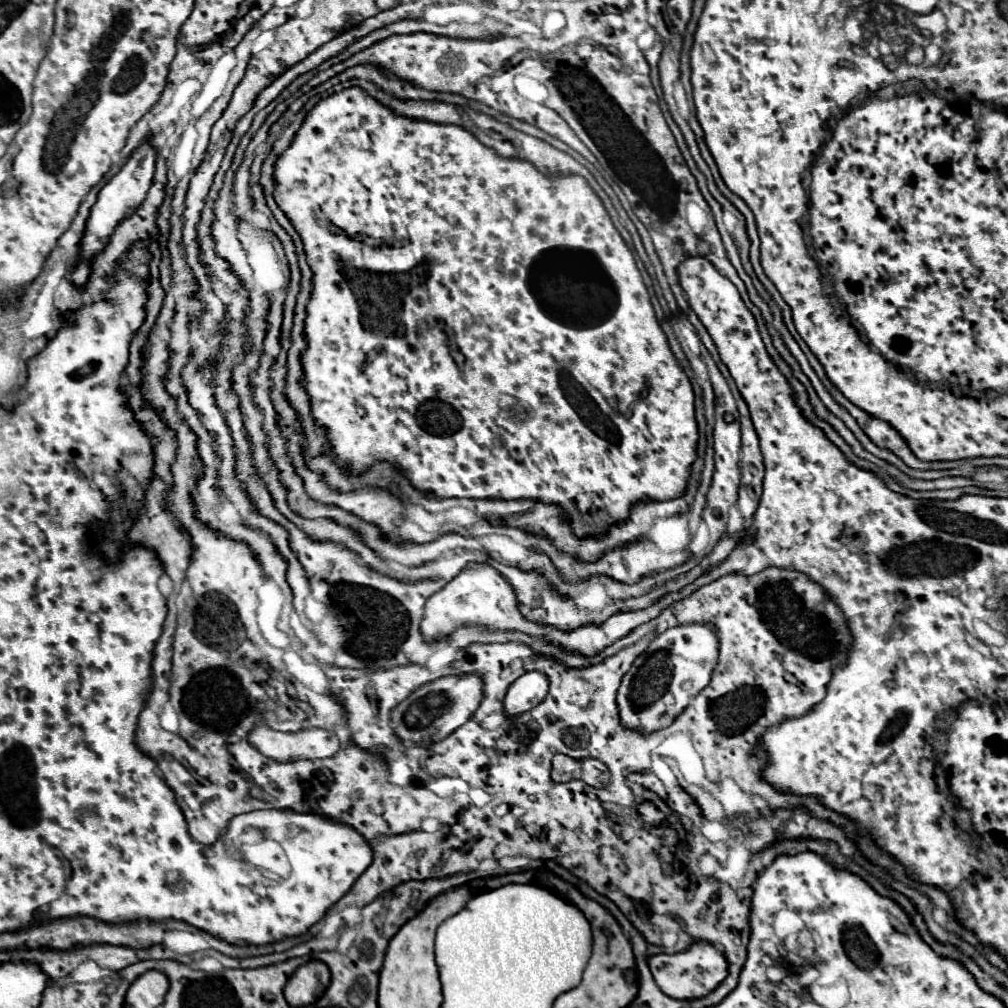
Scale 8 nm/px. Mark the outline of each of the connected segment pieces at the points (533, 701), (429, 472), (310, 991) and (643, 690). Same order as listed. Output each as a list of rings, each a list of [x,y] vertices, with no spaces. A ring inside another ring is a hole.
[[[530,671],[516,679],[504,697],[504,715],[516,717],[534,709],[548,693],[548,681],[542,673]]]
[[[350,87],[322,99],[308,111],[290,147],[276,159],[272,179],[274,201],[300,233],[306,263],[312,269],[312,291],[304,319],[306,351],[300,359],[304,371],[302,385],[310,397],[314,425],[326,429],[324,455],[332,457],[340,469],[348,475],[362,475],[372,469],[372,465],[386,461],[400,469],[410,485],[430,499],[532,499],[558,505],[566,521],[572,517],[572,507],[580,515],[594,513],[594,537],[608,533],[614,523],[624,523],[638,503],[670,501],[686,493],[692,463],[698,457],[694,391],[654,317],[648,291],[630,249],[612,225],[600,197],[584,177],[572,173],[542,173],[530,161],[498,155],[470,131],[462,129],[462,125],[442,125],[398,115],[390,107],[378,103],[366,89]],[[430,319],[458,331],[460,353],[470,365],[464,367],[462,377],[458,377],[460,371],[448,353],[446,335],[424,327]]]
[[[310,961],[310,963],[302,965],[294,973],[294,977],[290,977],[290,981],[286,983],[286,989],[284,989],[284,997],[290,1007],[310,1007],[318,1001],[318,997],[320,997],[318,975],[322,975],[322,989],[324,989],[328,985],[326,975],[330,975],[330,971],[320,961]]]
[[[680,625],[674,629],[664,631],[658,635],[646,653],[642,653],[630,667],[630,671],[622,677],[622,685],[618,689],[618,715],[624,729],[636,731],[640,735],[650,735],[654,731],[666,729],[674,723],[674,719],[688,707],[690,699],[696,697],[710,681],[710,673],[718,659],[718,641],[714,637],[714,631],[706,625]]]

